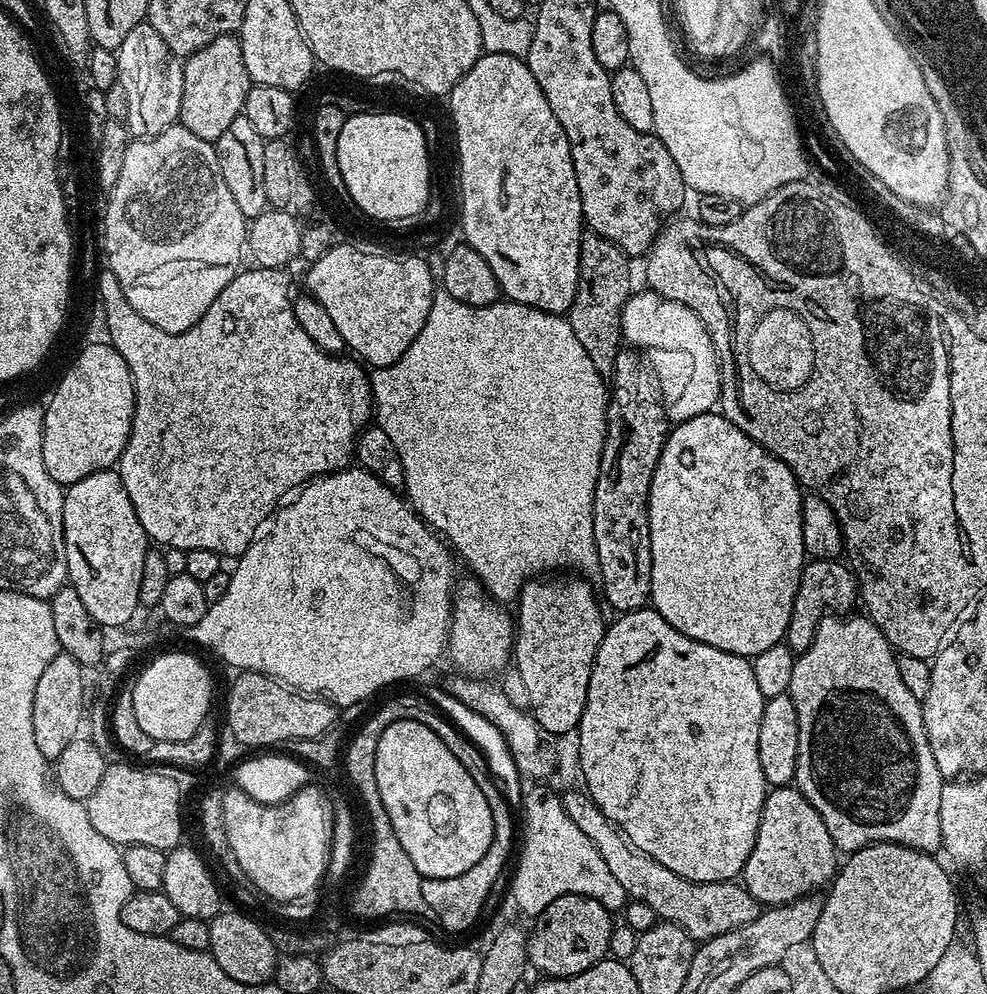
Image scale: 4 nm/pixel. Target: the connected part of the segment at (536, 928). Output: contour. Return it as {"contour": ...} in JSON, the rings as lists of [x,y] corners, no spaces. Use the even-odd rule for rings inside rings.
{"contour":[[[566,894],[562,898],[554,898],[540,911],[540,915],[531,921],[532,932],[527,933],[528,938],[528,962],[534,969],[537,968],[544,978],[555,978],[557,976],[577,976],[586,970],[590,970],[601,960],[608,956],[608,943],[610,934],[614,927],[609,909],[602,907],[594,898],[589,896],[575,896]]]}

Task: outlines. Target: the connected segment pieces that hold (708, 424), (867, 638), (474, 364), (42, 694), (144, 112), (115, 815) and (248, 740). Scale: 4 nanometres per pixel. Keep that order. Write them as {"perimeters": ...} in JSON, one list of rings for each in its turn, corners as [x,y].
{"perimeters":[[[[711,410],[698,417],[692,417],[688,421],[677,423],[669,431],[668,440],[658,458],[658,466],[654,470],[648,499],[650,554],[652,555],[651,607],[655,608],[658,614],[662,614],[662,618],[666,618],[666,622],[670,622],[674,630],[706,646],[714,646],[730,654],[751,658],[762,654],[762,650],[770,650],[770,646],[781,643],[788,635],[790,610],[794,606],[794,598],[800,585],[800,573],[803,572],[806,563],[803,544],[803,502],[802,485],[792,473],[792,469],[786,467],[777,456],[773,456],[758,441],[751,440],[745,432],[738,430],[738,426],[731,424],[724,415]]],[[[828,614],[820,621],[818,630],[812,639],[812,645],[805,652],[799,653],[794,666],[794,678],[790,678],[788,692],[792,697],[794,706],[798,710],[798,762],[796,763],[795,787],[818,810],[826,830],[830,830],[830,838],[836,843],[837,849],[855,850],[865,848],[868,844],[904,844],[908,848],[917,848],[920,852],[936,854],[941,851],[940,838],[940,807],[942,806],[942,790],[945,779],[940,775],[938,764],[934,762],[934,754],[930,754],[930,746],[924,729],[922,707],[918,697],[906,690],[902,678],[898,675],[896,665],[897,653],[888,639],[880,633],[878,626],[867,615],[848,616],[852,614]]],[[[437,291],[432,297],[430,314],[426,314],[426,322],[422,330],[418,330],[418,338],[410,342],[410,350],[406,350],[398,362],[375,369],[371,373],[370,383],[374,420],[382,430],[386,430],[386,434],[390,434],[390,442],[394,442],[394,450],[404,471],[403,491],[412,511],[451,545],[457,557],[460,555],[468,563],[472,571],[469,573],[484,585],[489,596],[498,602],[508,602],[504,600],[511,596],[513,599],[529,580],[551,568],[577,568],[580,572],[596,568],[592,503],[600,473],[604,439],[608,433],[607,406],[610,396],[606,391],[606,380],[590,362],[589,355],[583,350],[563,315],[511,302],[497,302],[475,308],[466,306],[466,302],[458,302],[458,298],[450,298],[446,291]]],[[[59,651],[42,670],[42,678],[38,678],[38,686],[34,686],[34,706],[32,721],[34,722],[34,742],[38,742],[38,750],[42,750],[45,761],[55,762],[65,746],[79,737],[80,719],[84,716],[84,672],[85,669],[70,654]]],[[[145,22],[134,26],[116,52],[119,82],[126,90],[126,127],[133,137],[151,138],[173,127],[180,119],[180,103],[184,89],[184,65],[162,42],[158,30]]],[[[109,763],[98,782],[97,789],[88,797],[86,807],[90,826],[102,834],[111,844],[127,846],[129,844],[141,844],[142,846],[154,846],[171,850],[181,843],[180,831],[184,824],[180,821],[180,788],[168,776],[163,776],[163,771],[143,772],[140,768],[131,768],[128,764]]],[[[241,671],[239,675],[237,676],[240,676],[240,677],[238,677],[237,680],[233,682],[232,689],[230,689],[228,692],[228,722],[226,722],[226,728],[233,732],[234,738],[237,739],[237,742],[241,746],[247,746],[247,744],[249,744],[250,747],[254,748],[252,750],[260,750],[264,748],[262,747],[263,744],[280,744],[281,743],[280,745],[283,745],[285,742],[294,740],[294,739],[310,739],[312,737],[318,737],[323,735],[324,733],[328,732],[329,729],[333,727],[333,725],[335,725],[332,723],[334,723],[336,720],[337,709],[333,707],[333,705],[329,704],[328,701],[319,699],[315,696],[301,694],[273,680],[272,677],[270,676],[264,676],[263,674],[261,674],[261,672]]]]}

